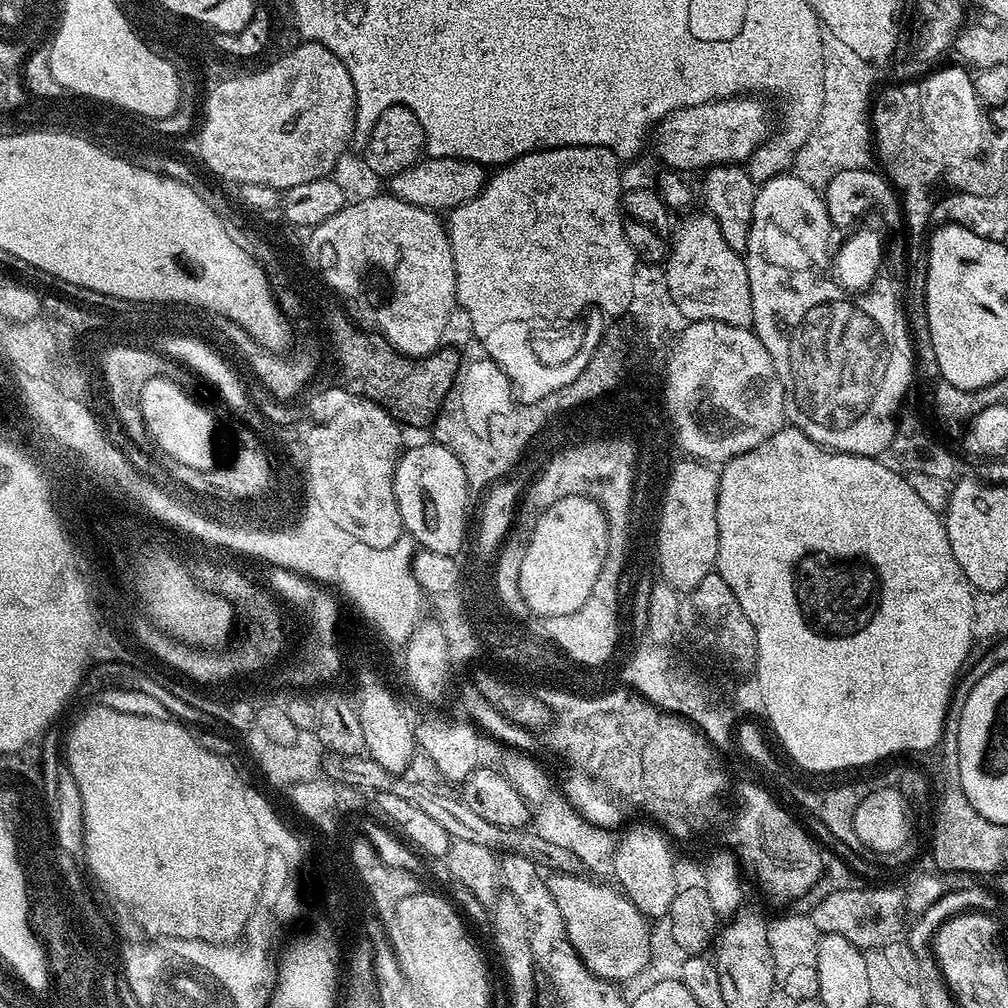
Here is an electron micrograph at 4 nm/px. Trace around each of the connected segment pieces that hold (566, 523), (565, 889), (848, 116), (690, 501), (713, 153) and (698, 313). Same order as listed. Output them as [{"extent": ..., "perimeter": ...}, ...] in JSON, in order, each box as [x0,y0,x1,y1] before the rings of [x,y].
[{"extent":[521,496,608,618],"perimeter":[[[567,496],[550,506],[529,531],[521,568],[521,594],[536,616],[571,618],[590,598],[598,570],[606,562],[608,523],[599,503],[590,496]]]},{"extent":[547,870,652,982],"perimeter":[[[556,870],[552,874],[553,876],[547,877],[548,889],[558,910],[562,910],[562,918],[570,925],[572,945],[585,966],[595,976],[601,976],[604,980],[621,982],[620,980],[634,979],[647,966],[648,959],[652,956],[652,932],[648,929],[649,917],[643,916],[634,906],[634,902],[630,902],[619,887],[611,883],[610,885],[604,884],[608,882],[595,884],[595,879],[583,880],[580,876],[571,876],[572,872],[568,870]]]},{"extent":[784,68,880,190],"perimeter":[[[821,68],[820,111],[807,136],[796,151],[792,151],[791,160],[784,164],[785,174],[794,175],[811,188],[820,190],[842,170],[871,165],[870,109],[874,94],[868,90],[868,80],[878,76],[880,72],[876,72],[876,68],[860,72],[850,72],[848,68]]]},{"extent":[655,459,720,594],"perimeter":[[[694,459],[690,464],[681,464],[672,478],[672,484],[664,492],[662,505],[658,508],[660,524],[655,532],[660,536],[657,540],[661,548],[661,559],[658,562],[663,583],[669,584],[677,592],[683,594],[698,586],[706,574],[710,574],[716,567],[718,554],[718,486],[720,477],[717,469],[707,462]]]},{"extent":[655,94,770,174],"perimeter":[[[745,94],[674,110],[655,125],[657,158],[664,160],[667,169],[681,174],[689,174],[695,168],[707,170],[716,164],[743,165],[770,136],[768,108],[760,100],[763,99]]]},{"extent":[663,210,753,328],"perimeter":[[[699,210],[693,216],[684,216],[673,227],[672,242],[668,245],[668,254],[663,261],[663,268],[670,272],[670,290],[678,302],[678,306],[696,321],[721,321],[726,325],[739,328],[749,327],[753,318],[753,296],[750,294],[748,265],[745,257],[726,246],[726,238],[722,238],[722,230],[718,230],[718,222]]]}]

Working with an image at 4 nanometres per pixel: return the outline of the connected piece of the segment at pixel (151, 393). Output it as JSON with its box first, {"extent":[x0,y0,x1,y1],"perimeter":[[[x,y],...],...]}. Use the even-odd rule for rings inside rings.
{"extent":[141,376,218,471],"perimeter":[[[156,376],[148,380],[141,388],[144,395],[142,397],[144,422],[149,437],[157,444],[160,452],[165,452],[171,458],[177,459],[186,466],[192,466],[196,470],[206,471],[213,469],[218,464],[216,459],[216,424],[212,421],[212,416],[195,400],[192,394],[184,391],[175,383],[172,378],[167,376]]]}

